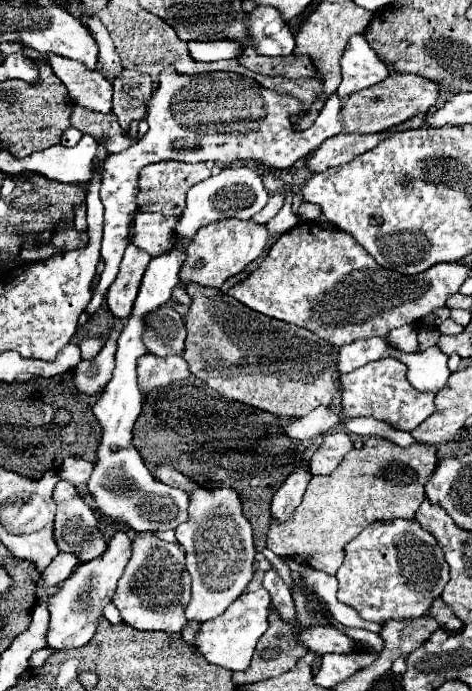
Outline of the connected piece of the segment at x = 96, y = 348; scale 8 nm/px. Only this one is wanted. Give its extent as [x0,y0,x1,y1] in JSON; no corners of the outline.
[79,337,103,359]

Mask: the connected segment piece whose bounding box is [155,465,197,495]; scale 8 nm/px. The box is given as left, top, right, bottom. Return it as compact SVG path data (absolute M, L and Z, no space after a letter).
M159 465L159 467L155 469L155 477L157 477L161 483L167 483L167 485L171 485L171 487L183 489L187 495L191 495L191 493L195 491L195 487L197 487L191 479L183 477L179 471L175 471L175 469L169 467L169 465Z

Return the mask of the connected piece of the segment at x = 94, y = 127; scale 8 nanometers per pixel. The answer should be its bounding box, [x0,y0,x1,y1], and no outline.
[71,105,139,155]

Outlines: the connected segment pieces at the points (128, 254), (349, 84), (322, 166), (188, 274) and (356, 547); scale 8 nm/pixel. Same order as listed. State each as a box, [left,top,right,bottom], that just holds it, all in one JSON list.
[[107,243,151,321],[336,35,389,99],[307,133,391,173],[181,219,267,287],[335,519,449,625]]

